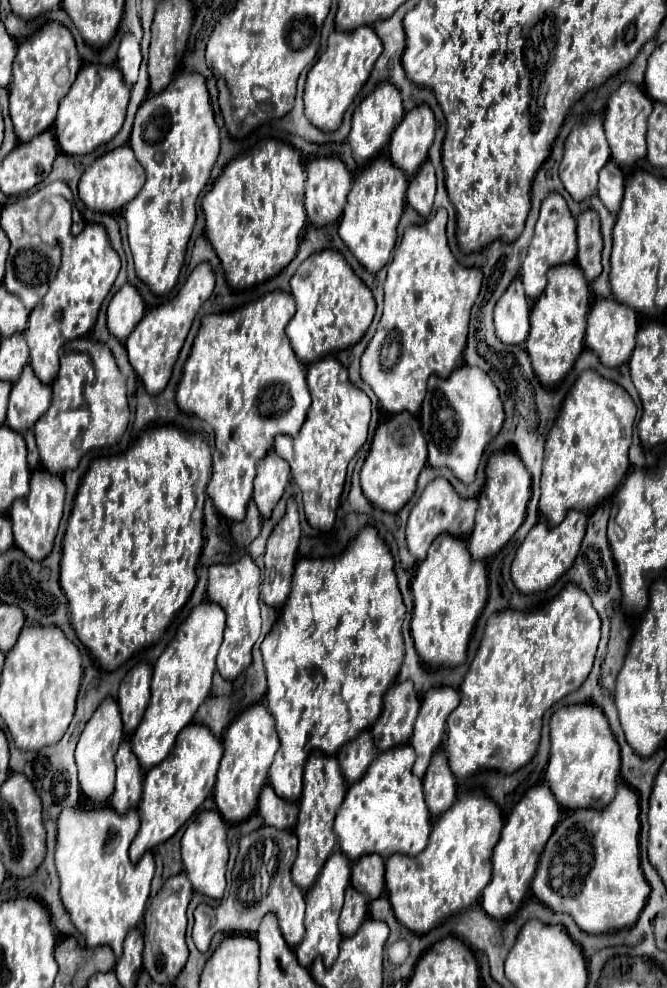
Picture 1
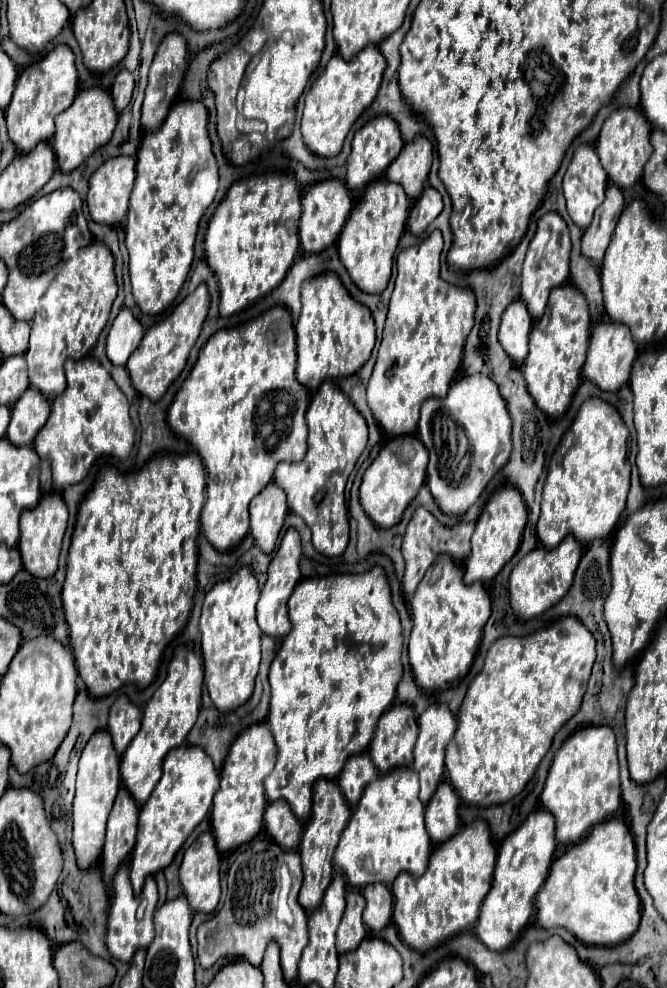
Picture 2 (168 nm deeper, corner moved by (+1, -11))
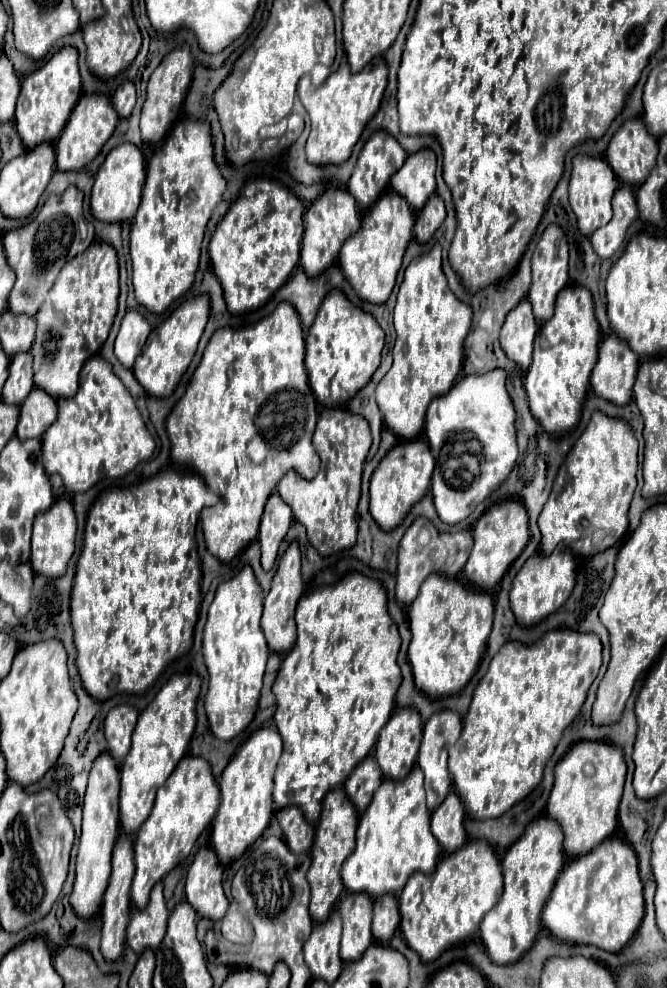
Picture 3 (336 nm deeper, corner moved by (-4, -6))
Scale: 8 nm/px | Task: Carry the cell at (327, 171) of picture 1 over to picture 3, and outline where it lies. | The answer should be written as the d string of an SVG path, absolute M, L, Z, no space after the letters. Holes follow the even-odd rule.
M329 188L305 212L305 234L301 242L301 268L309 278L321 276L337 258L343 242L361 228L361 212L347 190Z

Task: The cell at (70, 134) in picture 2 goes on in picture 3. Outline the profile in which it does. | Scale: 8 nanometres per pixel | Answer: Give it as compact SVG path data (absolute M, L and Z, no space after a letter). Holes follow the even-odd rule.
M85 94L79 104L73 108L73 114L69 116L69 122L65 130L61 132L57 140L57 170L61 172L75 172L85 168L103 148L103 144L109 140L117 126L117 112L113 110L113 104L107 96L97 94Z

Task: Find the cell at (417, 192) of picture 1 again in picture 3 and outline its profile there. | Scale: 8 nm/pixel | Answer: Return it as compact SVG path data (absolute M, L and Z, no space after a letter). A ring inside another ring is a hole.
M433 194L429 198L429 202L425 204L425 208L417 214L417 222L413 228L415 240L419 244L425 244L427 240L431 240L431 236L437 232L437 228L443 224L443 220L445 220L443 200L437 194Z

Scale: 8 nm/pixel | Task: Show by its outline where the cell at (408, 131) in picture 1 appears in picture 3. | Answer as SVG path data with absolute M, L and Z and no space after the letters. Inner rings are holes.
M425 148L417 154L409 154L403 168L391 178L391 188L401 194L411 208L421 210L429 200L429 194L435 192L435 152Z

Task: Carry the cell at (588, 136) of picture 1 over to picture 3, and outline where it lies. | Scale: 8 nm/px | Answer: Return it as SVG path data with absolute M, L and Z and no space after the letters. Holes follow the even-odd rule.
M575 156L573 160L573 172L569 180L569 204L577 216L577 226L583 236L591 236L597 228L605 226L611 220L611 198L617 190L619 182L609 170L609 164L603 158L591 158L591 156Z

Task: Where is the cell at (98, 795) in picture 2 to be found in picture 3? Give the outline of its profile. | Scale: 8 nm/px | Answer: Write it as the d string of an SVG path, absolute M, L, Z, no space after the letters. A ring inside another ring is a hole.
M101 754L93 770L89 774L89 786L83 802L83 834L79 842L77 854L77 878L71 892L71 906L81 914L81 918L89 918L89 914L101 912L103 894L109 884L111 874L111 854L119 834L119 768L109 754Z

